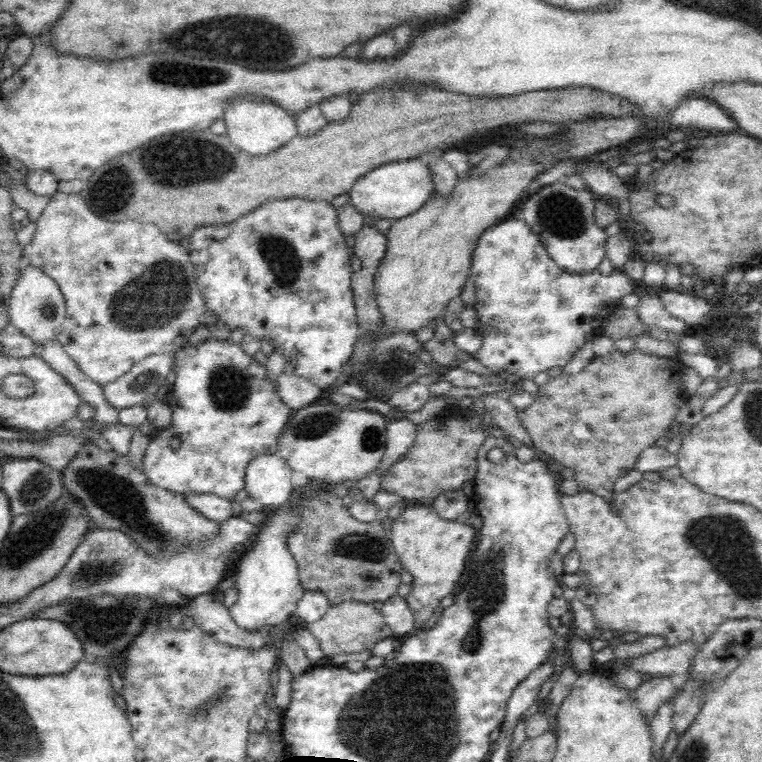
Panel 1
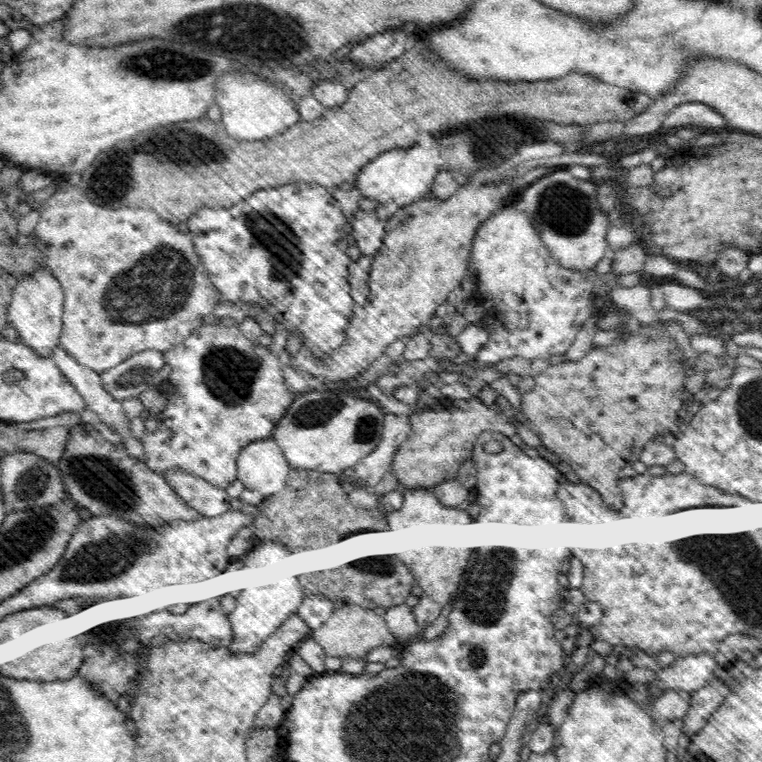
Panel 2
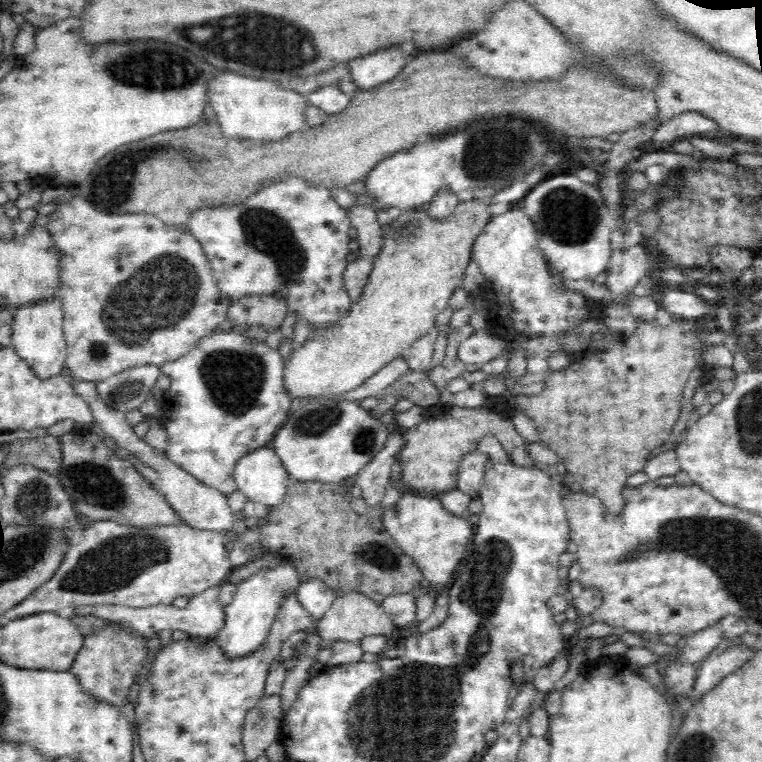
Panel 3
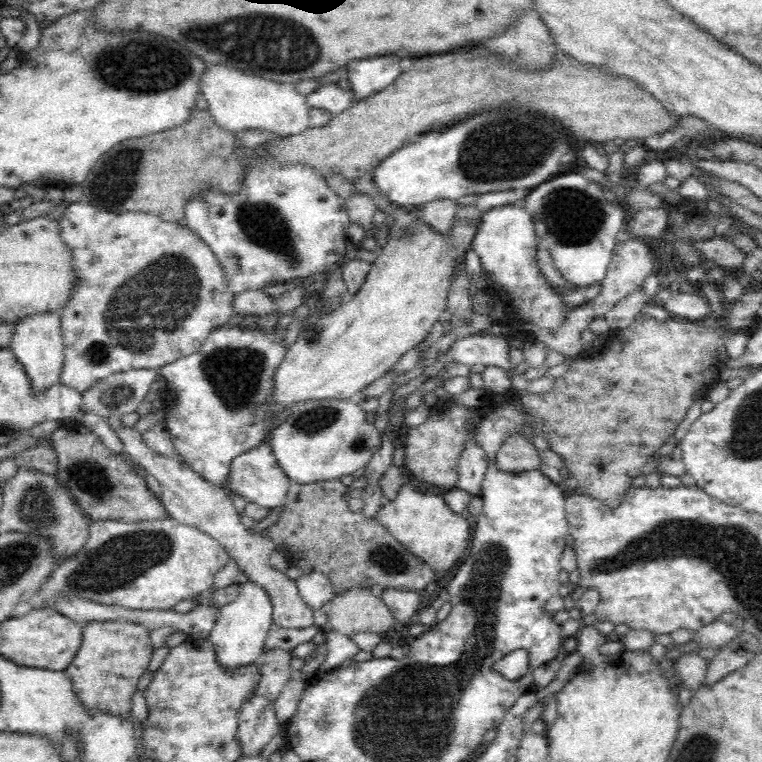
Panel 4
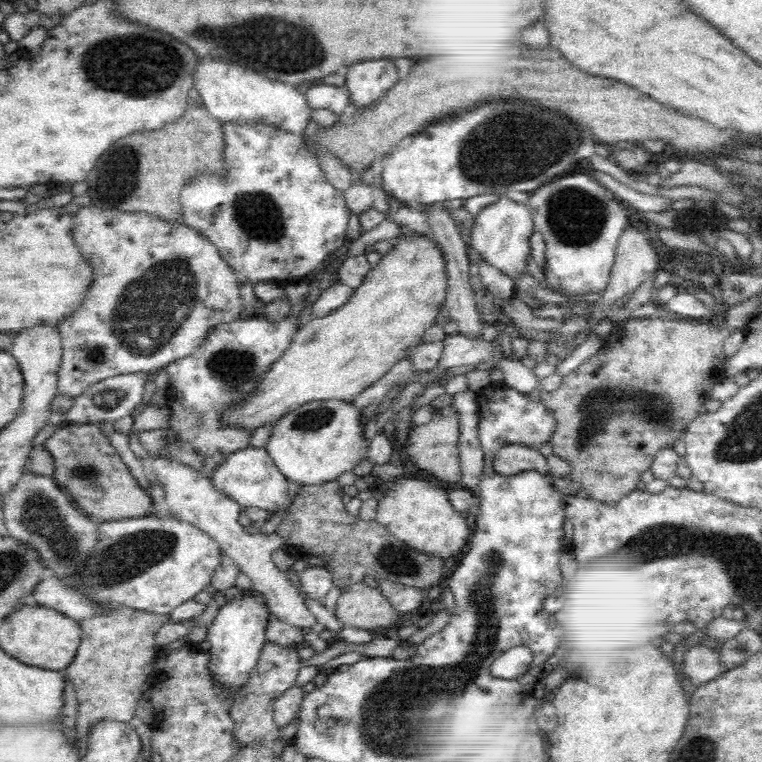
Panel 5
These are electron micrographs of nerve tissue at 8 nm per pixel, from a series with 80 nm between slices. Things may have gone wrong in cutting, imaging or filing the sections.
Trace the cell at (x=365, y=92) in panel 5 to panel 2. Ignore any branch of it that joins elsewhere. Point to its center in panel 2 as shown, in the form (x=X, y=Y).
(x=378, y=51)

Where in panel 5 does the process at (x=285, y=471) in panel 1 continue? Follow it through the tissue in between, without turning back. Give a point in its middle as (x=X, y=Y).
(x=249, y=478)

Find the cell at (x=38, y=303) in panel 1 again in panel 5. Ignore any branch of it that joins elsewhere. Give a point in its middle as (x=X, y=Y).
(x=39, y=350)

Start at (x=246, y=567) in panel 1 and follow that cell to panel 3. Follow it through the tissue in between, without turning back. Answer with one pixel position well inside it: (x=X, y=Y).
(x=248, y=620)

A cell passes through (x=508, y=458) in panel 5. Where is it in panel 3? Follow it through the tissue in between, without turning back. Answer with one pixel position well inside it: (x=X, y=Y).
(x=431, y=462)

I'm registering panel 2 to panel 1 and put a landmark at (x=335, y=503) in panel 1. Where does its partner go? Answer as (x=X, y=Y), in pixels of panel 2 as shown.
(x=333, y=493)

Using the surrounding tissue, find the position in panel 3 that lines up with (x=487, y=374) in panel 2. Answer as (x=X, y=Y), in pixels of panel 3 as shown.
(x=488, y=382)

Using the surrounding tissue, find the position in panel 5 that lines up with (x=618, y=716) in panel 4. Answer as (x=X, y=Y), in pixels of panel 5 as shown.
(x=618, y=716)

